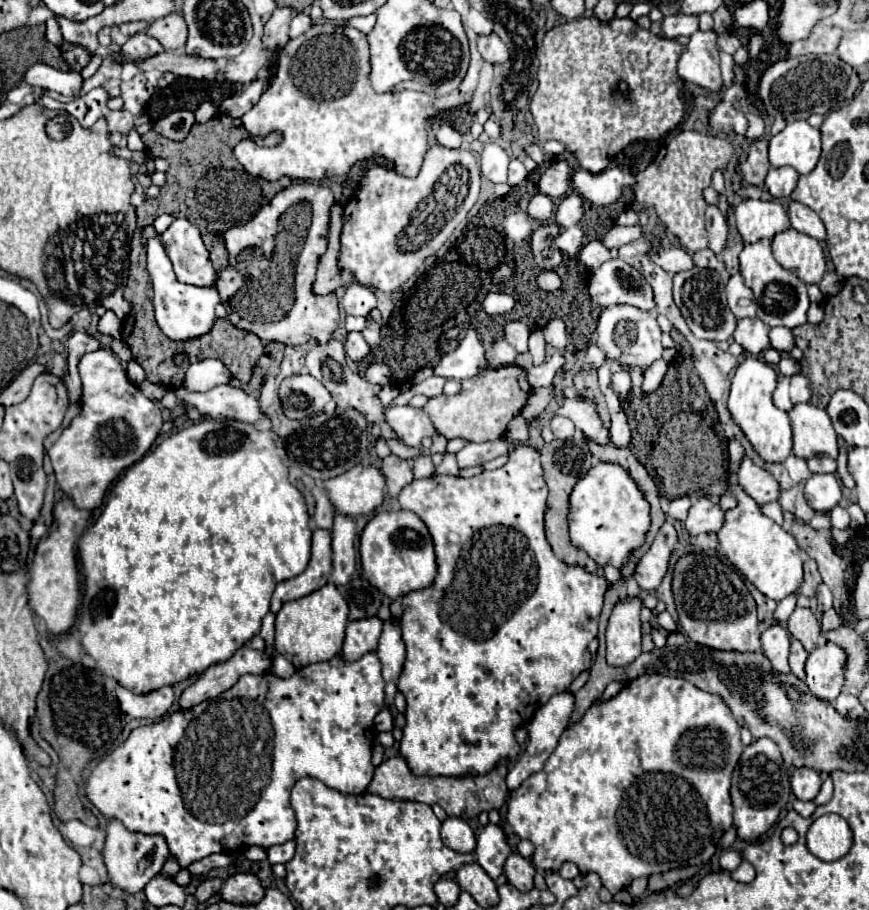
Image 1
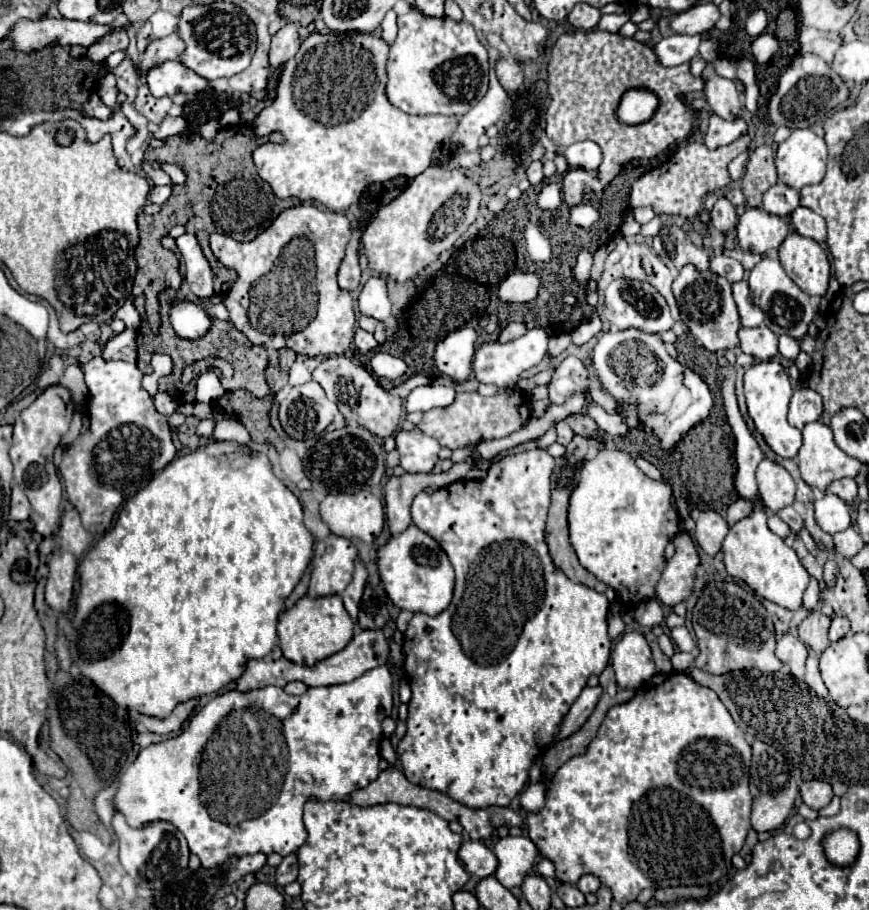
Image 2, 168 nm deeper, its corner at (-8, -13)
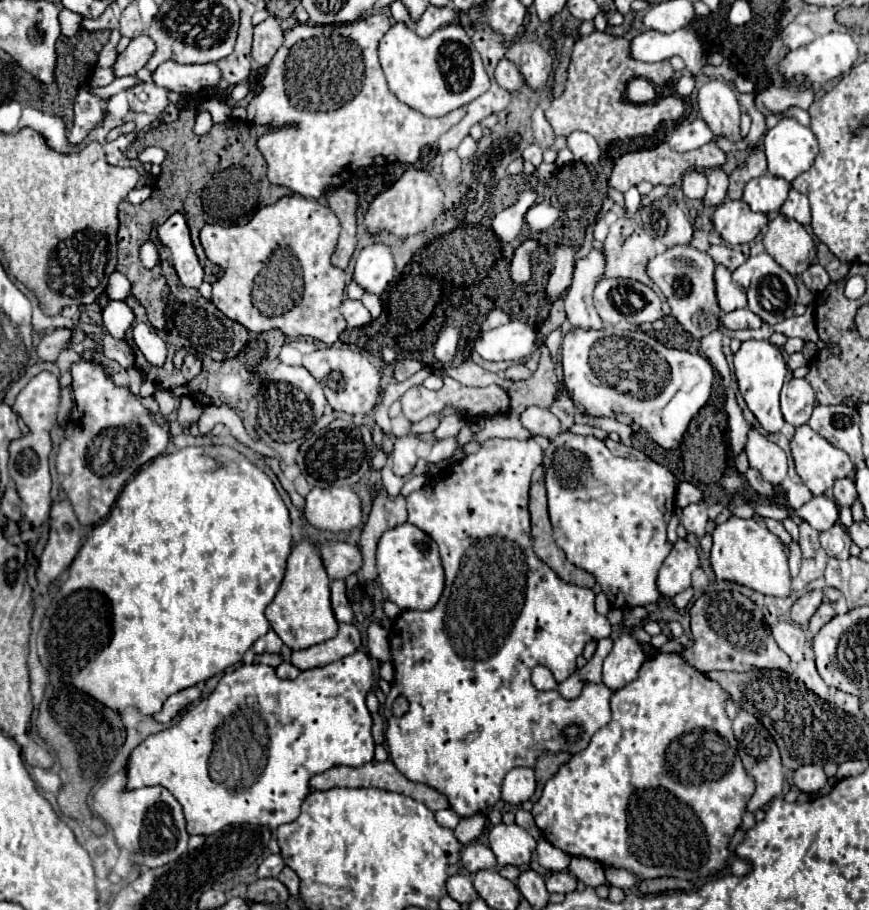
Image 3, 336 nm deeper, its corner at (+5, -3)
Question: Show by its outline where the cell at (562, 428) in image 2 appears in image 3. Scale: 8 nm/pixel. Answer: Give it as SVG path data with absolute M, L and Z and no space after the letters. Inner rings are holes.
M528 408L526 412L522 412L520 422L536 436L556 438L562 432L560 420L548 408Z

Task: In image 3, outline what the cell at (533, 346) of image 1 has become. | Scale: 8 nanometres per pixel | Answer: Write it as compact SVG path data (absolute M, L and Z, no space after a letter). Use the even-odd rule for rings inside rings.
M514 364L514 366L506 368L504 376L506 376L508 380L528 380L528 378L532 376L532 372L530 372L524 364Z

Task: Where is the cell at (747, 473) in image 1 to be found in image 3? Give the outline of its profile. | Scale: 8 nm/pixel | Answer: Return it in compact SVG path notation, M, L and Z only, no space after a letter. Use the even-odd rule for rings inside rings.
M750 430L748 434L746 456L750 460L750 468L758 470L760 476L772 486L780 486L782 480L786 478L788 472L786 454L756 430Z

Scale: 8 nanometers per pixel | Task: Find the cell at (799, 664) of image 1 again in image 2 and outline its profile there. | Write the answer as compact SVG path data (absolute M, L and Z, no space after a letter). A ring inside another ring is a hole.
M811 654L807 660L807 672L805 672L805 682L809 688L813 688L817 692L817 696L827 698L827 686L823 684L821 672L819 672L819 658L817 654Z

